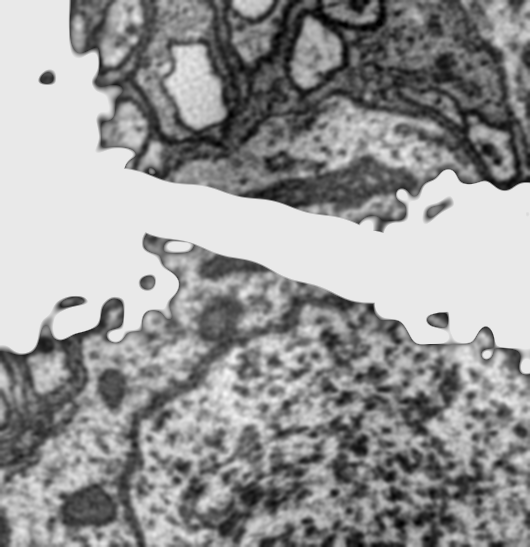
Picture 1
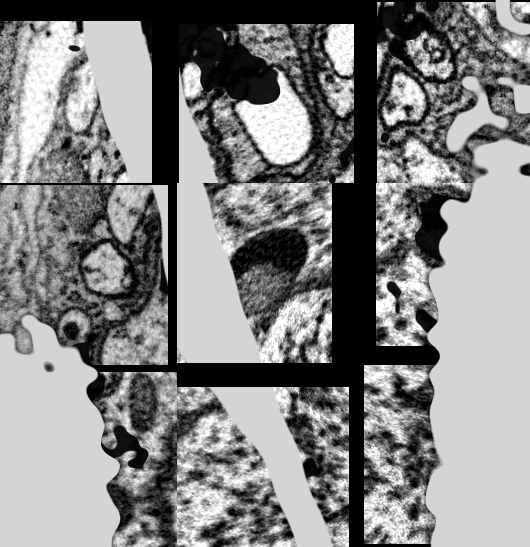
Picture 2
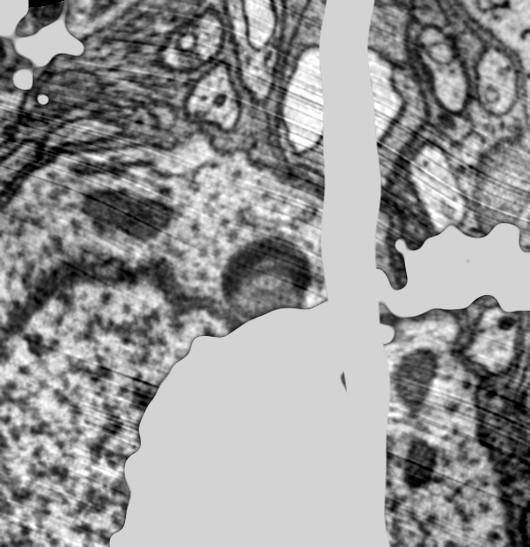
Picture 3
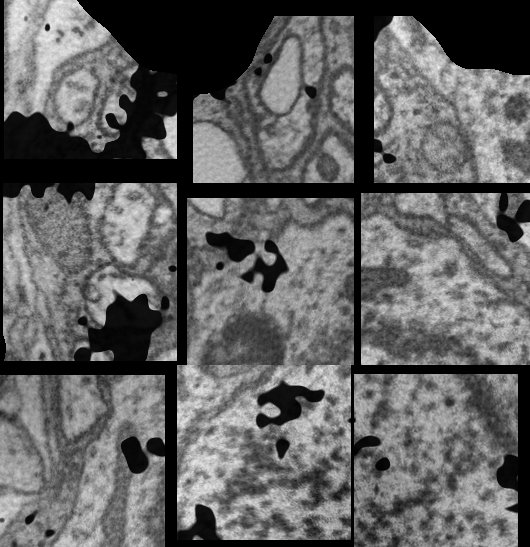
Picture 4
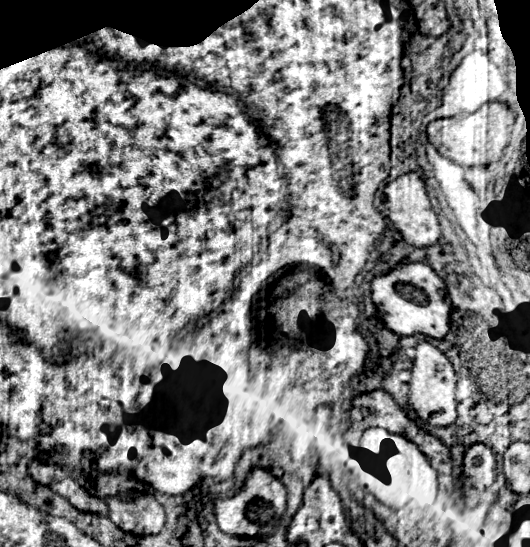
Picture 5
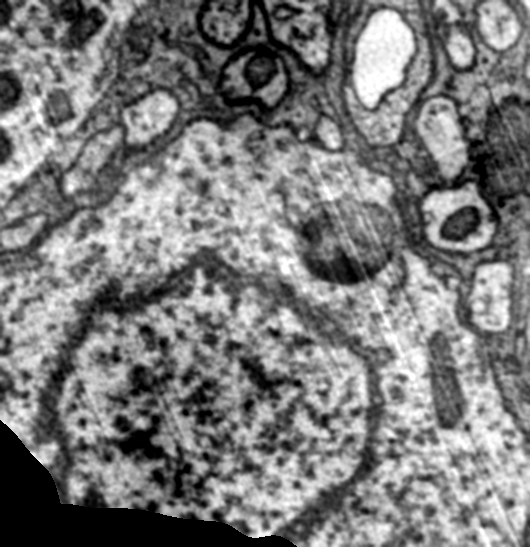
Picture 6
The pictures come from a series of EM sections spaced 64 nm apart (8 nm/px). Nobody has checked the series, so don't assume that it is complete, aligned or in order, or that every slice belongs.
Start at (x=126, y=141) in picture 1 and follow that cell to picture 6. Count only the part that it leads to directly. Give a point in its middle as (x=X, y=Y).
(x=440, y=127)

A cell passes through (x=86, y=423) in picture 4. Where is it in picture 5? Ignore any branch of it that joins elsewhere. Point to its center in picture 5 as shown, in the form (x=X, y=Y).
(x=407, y=203)

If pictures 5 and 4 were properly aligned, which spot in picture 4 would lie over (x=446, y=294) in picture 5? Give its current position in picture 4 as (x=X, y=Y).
(x=90, y=300)

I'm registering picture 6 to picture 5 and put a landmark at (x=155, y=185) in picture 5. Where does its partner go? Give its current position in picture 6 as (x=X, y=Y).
(x=259, y=417)

